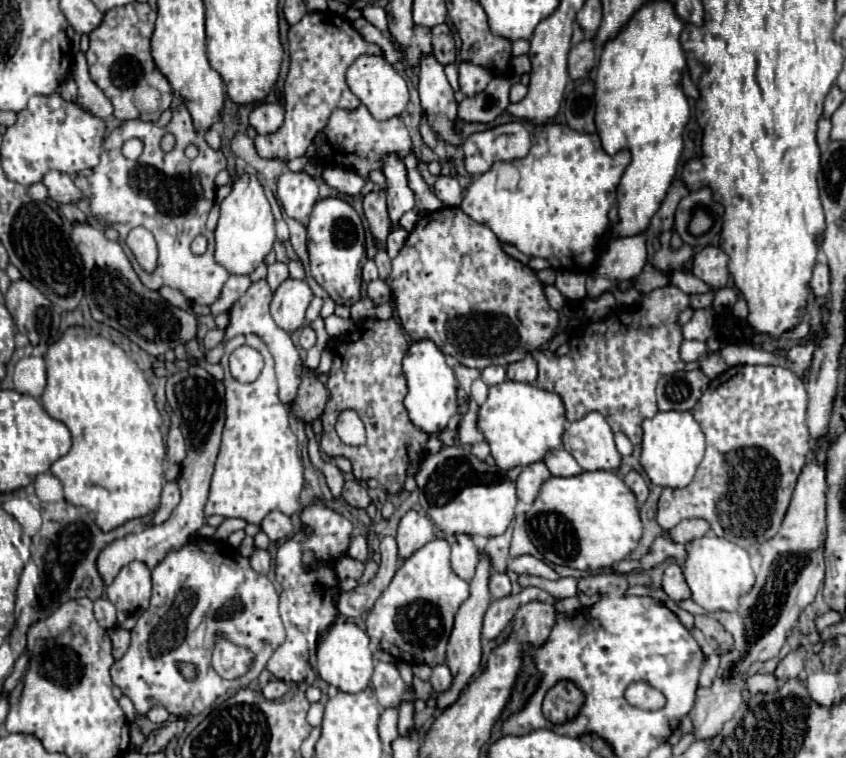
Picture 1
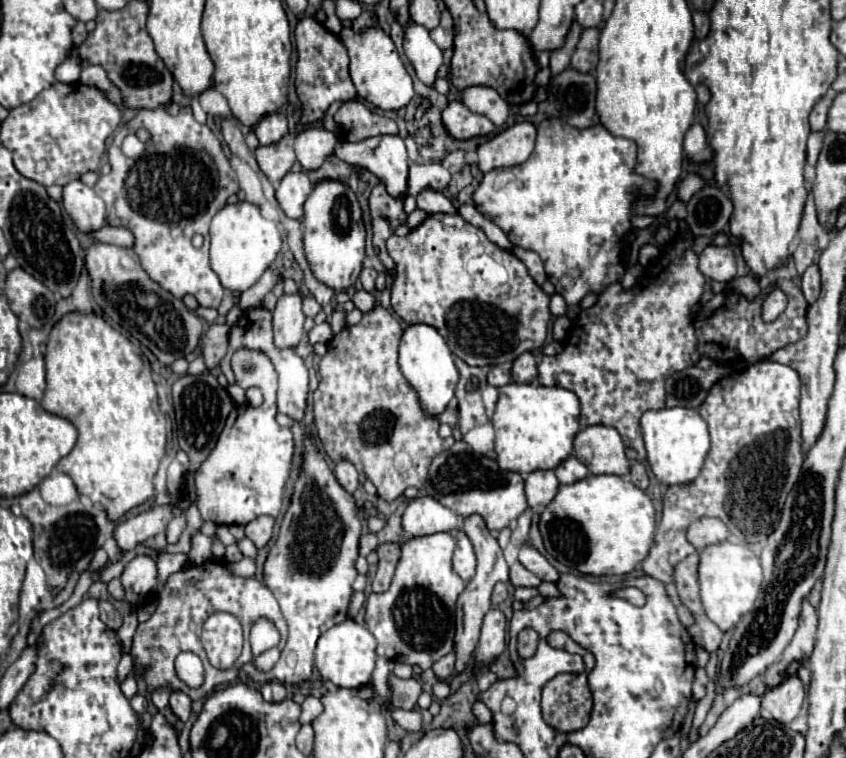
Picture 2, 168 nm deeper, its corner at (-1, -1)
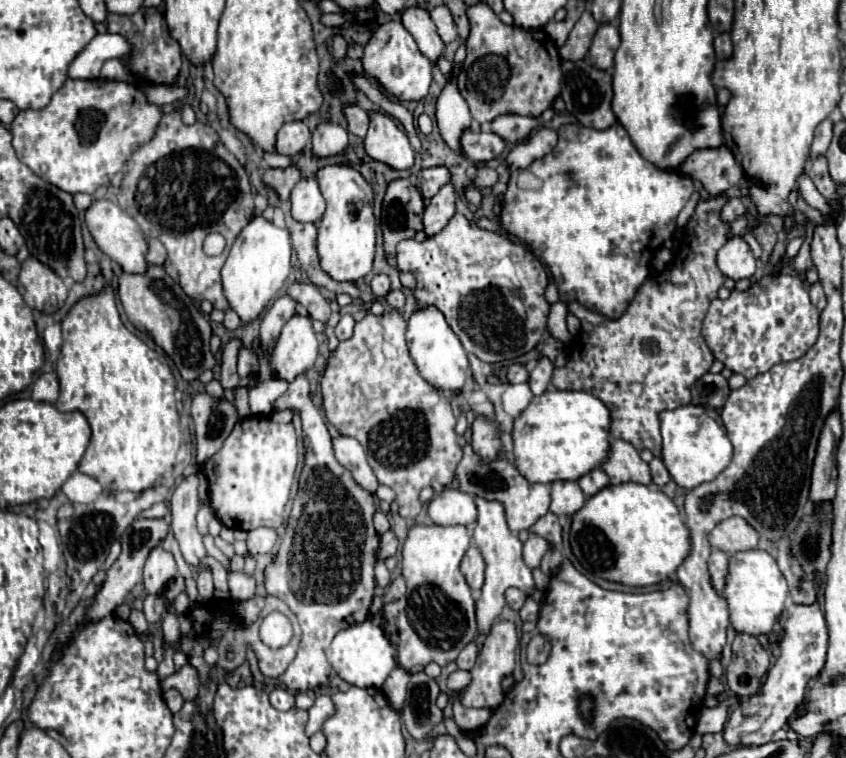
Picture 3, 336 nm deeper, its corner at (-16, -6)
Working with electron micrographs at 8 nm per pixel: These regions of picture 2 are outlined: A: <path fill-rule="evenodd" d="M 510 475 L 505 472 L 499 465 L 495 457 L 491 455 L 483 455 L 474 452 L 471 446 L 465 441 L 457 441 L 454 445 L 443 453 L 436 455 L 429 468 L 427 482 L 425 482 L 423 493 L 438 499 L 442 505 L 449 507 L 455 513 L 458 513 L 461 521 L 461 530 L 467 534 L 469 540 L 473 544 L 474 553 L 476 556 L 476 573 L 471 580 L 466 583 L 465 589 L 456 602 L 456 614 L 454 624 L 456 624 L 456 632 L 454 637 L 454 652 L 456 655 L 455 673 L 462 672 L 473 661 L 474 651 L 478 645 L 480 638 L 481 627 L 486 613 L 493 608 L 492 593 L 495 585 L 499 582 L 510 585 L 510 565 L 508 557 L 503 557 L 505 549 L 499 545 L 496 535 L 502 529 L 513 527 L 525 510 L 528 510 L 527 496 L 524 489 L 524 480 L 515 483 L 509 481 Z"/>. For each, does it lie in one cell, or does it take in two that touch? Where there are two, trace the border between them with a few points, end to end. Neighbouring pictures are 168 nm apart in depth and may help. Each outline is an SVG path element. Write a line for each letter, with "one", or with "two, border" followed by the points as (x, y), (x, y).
A: two, border (460, 517), (477, 513), (495, 535)

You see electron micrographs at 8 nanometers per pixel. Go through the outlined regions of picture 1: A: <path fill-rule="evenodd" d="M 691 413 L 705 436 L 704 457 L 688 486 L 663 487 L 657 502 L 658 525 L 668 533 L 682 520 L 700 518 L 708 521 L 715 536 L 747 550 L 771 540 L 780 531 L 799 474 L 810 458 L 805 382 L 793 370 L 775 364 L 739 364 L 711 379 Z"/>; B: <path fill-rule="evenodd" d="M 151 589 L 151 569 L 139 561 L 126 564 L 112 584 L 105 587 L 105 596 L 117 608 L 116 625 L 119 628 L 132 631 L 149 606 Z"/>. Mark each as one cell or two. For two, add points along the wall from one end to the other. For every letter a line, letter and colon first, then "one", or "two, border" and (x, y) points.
A: one
B: one

